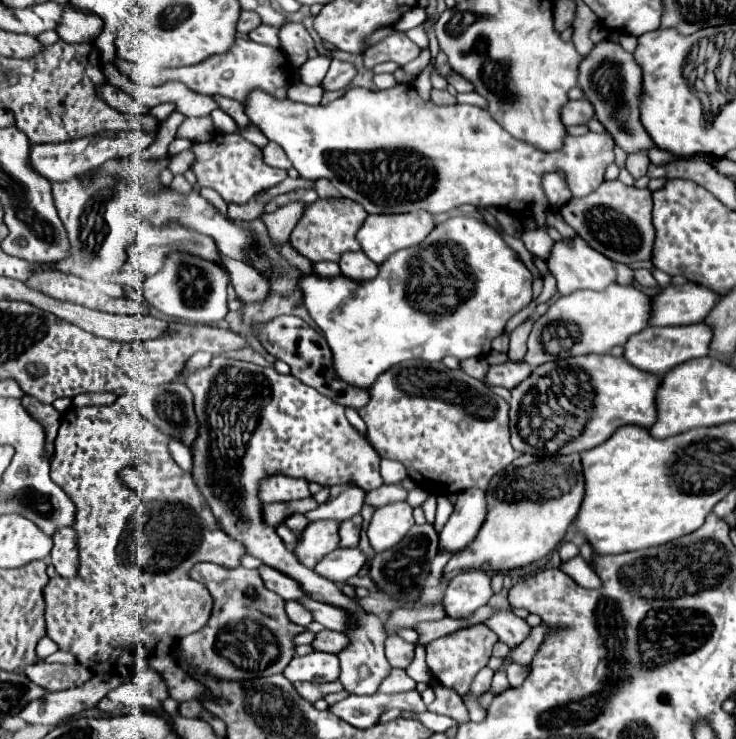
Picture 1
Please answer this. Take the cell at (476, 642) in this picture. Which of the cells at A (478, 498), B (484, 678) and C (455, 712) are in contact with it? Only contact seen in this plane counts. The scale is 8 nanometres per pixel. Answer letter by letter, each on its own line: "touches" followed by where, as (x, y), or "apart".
A: apart
B: touches (475, 676)
C: touches (447, 687)

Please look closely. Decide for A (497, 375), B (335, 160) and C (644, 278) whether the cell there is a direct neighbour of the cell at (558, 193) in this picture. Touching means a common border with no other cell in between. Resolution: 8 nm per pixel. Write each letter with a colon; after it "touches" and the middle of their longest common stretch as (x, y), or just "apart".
A: apart
B: touches (541, 186)
C: apart

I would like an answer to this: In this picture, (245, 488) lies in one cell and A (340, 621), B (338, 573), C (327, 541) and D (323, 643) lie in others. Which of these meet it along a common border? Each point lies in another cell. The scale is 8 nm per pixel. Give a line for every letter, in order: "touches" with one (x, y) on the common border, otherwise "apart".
A: touches (332, 606)
B: touches (327, 578)
C: touches (300, 561)
D: touches (347, 642)

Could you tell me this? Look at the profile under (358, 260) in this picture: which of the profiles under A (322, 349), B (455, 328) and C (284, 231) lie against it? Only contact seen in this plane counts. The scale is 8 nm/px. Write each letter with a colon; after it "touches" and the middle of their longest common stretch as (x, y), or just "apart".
A: apart
B: touches (363, 280)
C: apart

